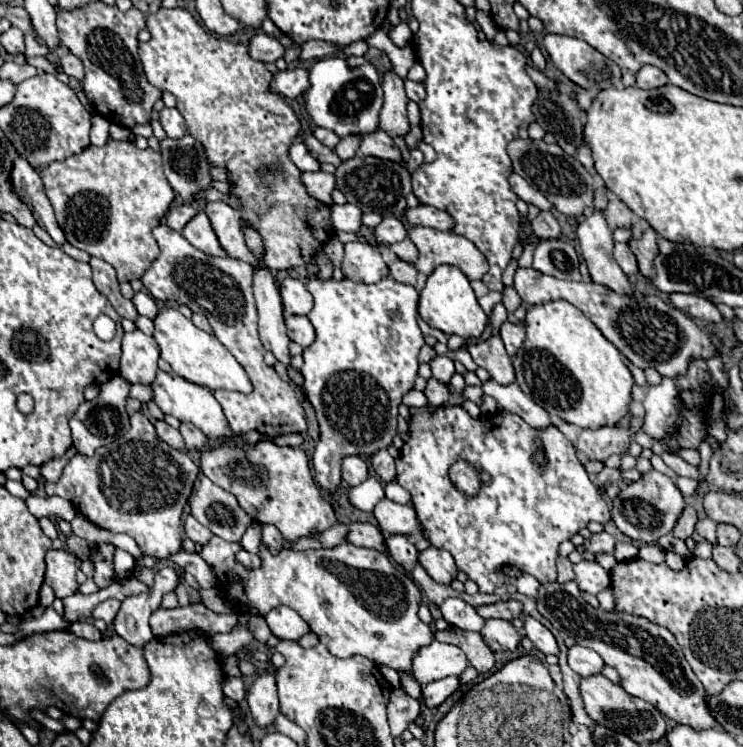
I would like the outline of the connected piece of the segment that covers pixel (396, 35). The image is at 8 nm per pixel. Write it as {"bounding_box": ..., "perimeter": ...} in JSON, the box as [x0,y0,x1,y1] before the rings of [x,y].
{"bounding_box":[389,22,413,47],"perimeter":[[[401,22],[399,25],[390,30],[389,34],[392,41],[398,47],[404,47],[409,44],[409,41],[413,39],[413,34],[407,24],[407,22]]]}

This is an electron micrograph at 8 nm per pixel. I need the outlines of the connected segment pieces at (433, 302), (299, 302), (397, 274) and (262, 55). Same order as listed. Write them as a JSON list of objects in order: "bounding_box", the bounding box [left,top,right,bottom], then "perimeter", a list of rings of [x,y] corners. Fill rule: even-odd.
[{"bounding_box":[419,265,489,339],"perimeter":[[[441,265],[429,275],[427,285],[419,297],[419,315],[431,327],[435,327],[447,335],[459,335],[463,339],[469,339],[469,337],[479,339],[489,323],[489,317],[477,303],[477,297],[469,285],[469,279],[465,277],[465,273],[461,269],[457,269],[453,265]]]},{"bounding_box":[281,277,313,315],"perimeter":[[[287,277],[281,281],[281,297],[283,297],[283,309],[293,315],[307,315],[313,309],[313,297],[307,291],[307,287],[293,277]]]},{"bounding_box":[389,259,417,285],"perimeter":[[[393,259],[389,263],[389,271],[391,271],[391,277],[397,279],[397,281],[401,281],[401,283],[415,285],[415,281],[417,281],[417,269],[413,265],[409,265],[407,261]]]},{"bounding_box":[249,31,285,63],"perimeter":[[[257,31],[249,41],[251,57],[263,63],[275,63],[279,57],[285,55],[285,47],[279,43],[279,39],[265,35],[263,31]]]}]

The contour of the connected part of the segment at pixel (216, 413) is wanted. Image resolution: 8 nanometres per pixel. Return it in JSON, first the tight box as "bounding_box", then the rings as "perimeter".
{"bounding_box":[153,371,263,445],"perimeter":[[[159,371],[157,373],[157,379],[153,383],[153,393],[155,393],[155,403],[159,405],[159,409],[163,413],[171,413],[173,417],[177,417],[179,421],[187,421],[187,423],[193,423],[197,429],[201,429],[211,441],[221,441],[221,439],[243,439],[245,443],[249,445],[255,445],[259,443],[263,437],[261,433],[257,431],[249,431],[249,433],[243,433],[243,435],[235,435],[231,429],[229,429],[229,423],[227,423],[227,417],[219,405],[219,401],[213,397],[213,393],[207,389],[207,387],[201,387],[201,385],[195,385],[175,373],[163,373]]]}

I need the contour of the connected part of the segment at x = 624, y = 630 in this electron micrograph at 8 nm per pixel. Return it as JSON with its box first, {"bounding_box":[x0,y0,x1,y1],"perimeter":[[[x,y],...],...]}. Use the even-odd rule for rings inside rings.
{"bounding_box":[537,581,717,729],"perimeter":[[[575,581],[563,585],[541,585],[537,593],[537,609],[555,629],[569,633],[575,637],[577,645],[597,651],[609,667],[615,667],[621,673],[623,689],[629,695],[651,703],[679,725],[689,725],[693,729],[717,727],[717,721],[713,721],[707,707],[707,693],[685,661],[685,655],[669,629],[653,625],[649,619],[631,613],[607,613],[603,609],[593,609],[579,595]]]}

